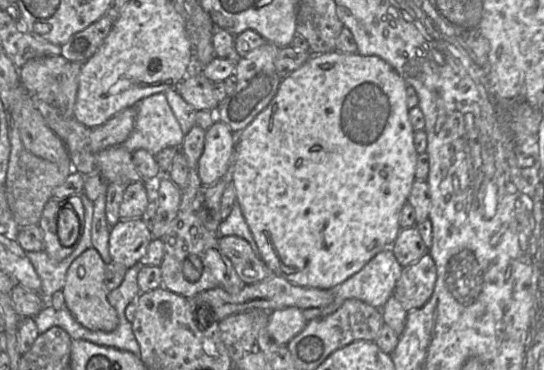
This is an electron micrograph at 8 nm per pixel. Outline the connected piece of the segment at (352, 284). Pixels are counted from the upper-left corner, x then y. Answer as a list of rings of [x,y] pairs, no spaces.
[[[391,249],[382,250],[358,273],[330,290],[333,301],[320,308],[321,315],[332,314],[348,299],[358,299],[381,310],[393,296],[402,269]]]

